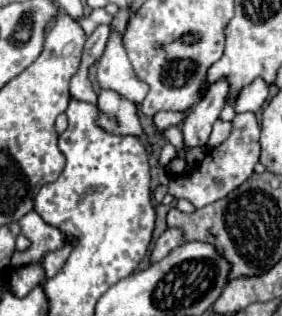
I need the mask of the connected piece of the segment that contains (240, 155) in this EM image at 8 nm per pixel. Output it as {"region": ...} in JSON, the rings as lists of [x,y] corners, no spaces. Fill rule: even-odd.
{"region":[[[252,112],[246,114],[236,114],[232,120],[232,132],[226,142],[222,142],[218,148],[208,150],[206,158],[198,168],[194,168],[190,174],[178,174],[172,176],[168,182],[168,192],[174,198],[186,198],[192,202],[196,208],[202,208],[206,204],[212,204],[226,194],[230,194],[234,188],[238,188],[244,180],[248,180],[254,172],[254,164],[260,158],[261,148],[258,144],[261,128]]]}

